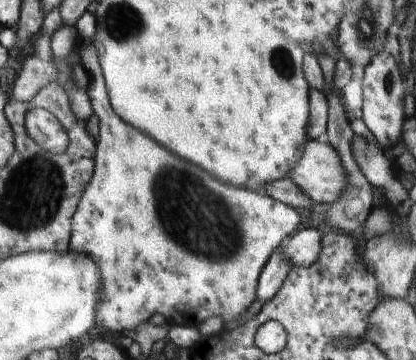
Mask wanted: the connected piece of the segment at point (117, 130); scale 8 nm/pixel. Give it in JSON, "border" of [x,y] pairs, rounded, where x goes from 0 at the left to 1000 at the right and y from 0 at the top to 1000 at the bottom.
{"border":[[[185,75],[188,117],[185,139],[197,156],[197,175],[216,214],[212,242],[214,267],[224,278],[228,311],[238,322],[238,350],[243,372],[243,394],[236,400],[236,442],[231,444],[231,475],[226,497],[204,531],[197,564],[192,567],[185,597],[178,600],[178,656],[173,664],[171,694],[180,706],[209,706],[219,722],[228,722],[252,767],[252,833],[243,844],[243,867],[238,867],[238,889],[243,906],[264,919],[288,922],[298,917],[332,919],[344,900],[363,892],[377,867],[387,867],[397,878],[397,892],[406,900],[430,906],[476,908],[486,894],[507,878],[526,875],[538,900],[548,894],[570,894],[572,886],[589,872],[589,861],[613,839],[613,800],[620,800],[620,783],[627,772],[630,753],[637,750],[639,733],[649,714],[659,706],[661,689],[675,678],[675,667],[719,633],[724,606],[719,594],[700,578],[700,569],[685,572],[678,558],[661,556],[642,539],[623,536],[591,522],[570,522],[541,506],[526,506],[522,494],[512,494],[507,483],[498,483],[488,467],[411,428],[406,417],[397,417],[373,383],[329,353],[296,333],[296,325],[276,306],[267,258],[250,208],[245,169],[228,117],[214,117],[192,81]]]}

